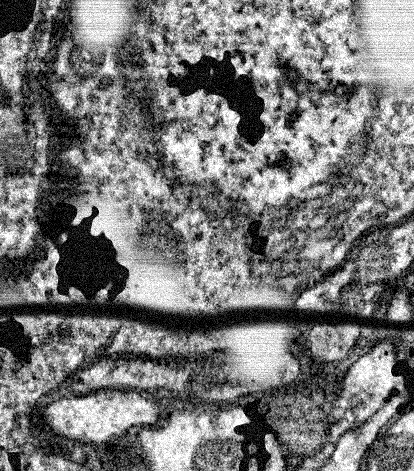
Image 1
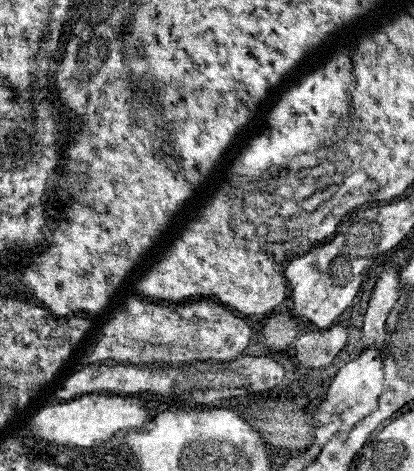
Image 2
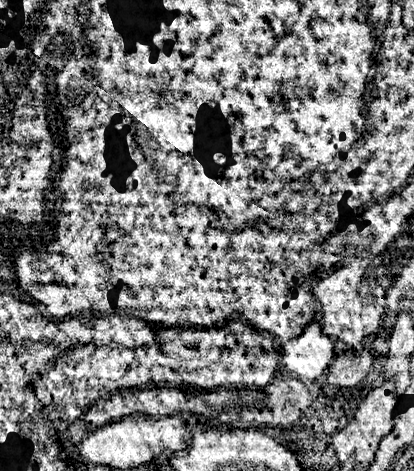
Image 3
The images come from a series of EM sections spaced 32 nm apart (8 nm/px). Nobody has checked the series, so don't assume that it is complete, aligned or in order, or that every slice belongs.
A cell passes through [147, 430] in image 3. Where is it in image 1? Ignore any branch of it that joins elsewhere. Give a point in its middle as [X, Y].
[111, 414]

